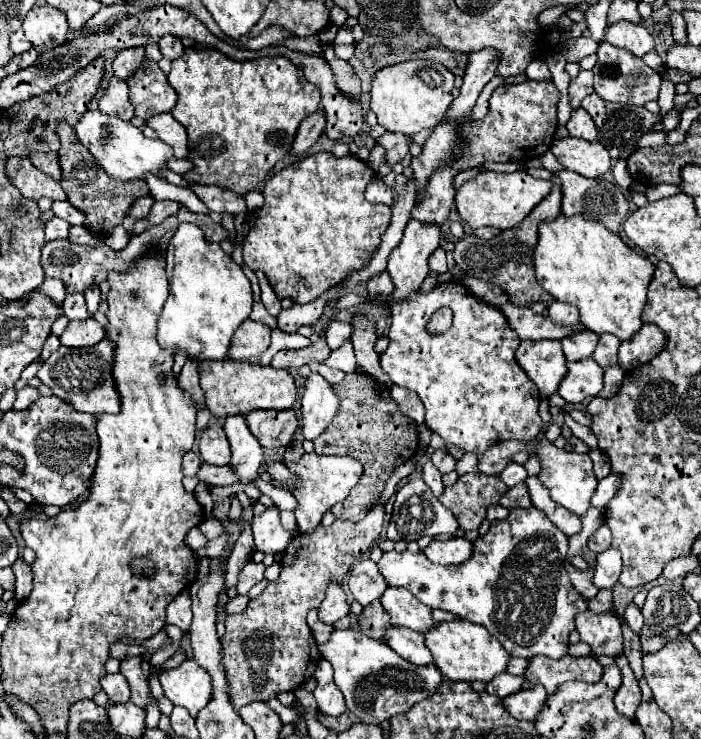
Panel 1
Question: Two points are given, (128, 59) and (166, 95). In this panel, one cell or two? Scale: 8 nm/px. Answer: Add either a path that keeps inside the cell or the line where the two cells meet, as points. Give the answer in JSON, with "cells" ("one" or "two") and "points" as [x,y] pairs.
{"cells":"two","points":[[126,81],[134,74],[136,68],[139,68],[145,57]]}

